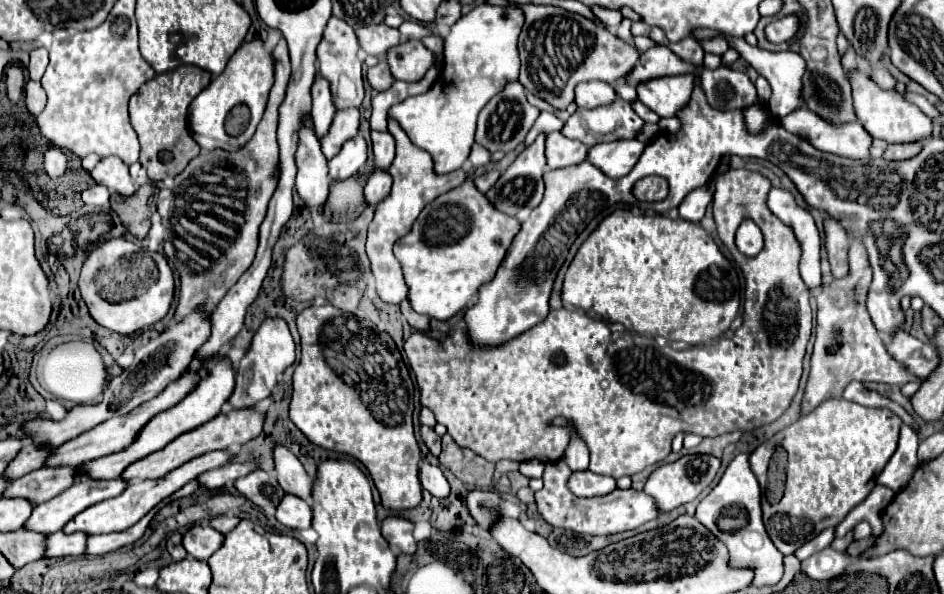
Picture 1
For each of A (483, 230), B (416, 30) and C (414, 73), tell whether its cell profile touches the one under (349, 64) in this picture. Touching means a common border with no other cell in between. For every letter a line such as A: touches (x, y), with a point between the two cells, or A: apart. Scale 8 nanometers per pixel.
A: apart
B: apart
C: apart

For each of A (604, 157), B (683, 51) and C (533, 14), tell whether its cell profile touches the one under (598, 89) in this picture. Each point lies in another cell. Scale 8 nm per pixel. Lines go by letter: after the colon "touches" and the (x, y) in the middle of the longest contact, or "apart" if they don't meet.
A: apart
B: apart
C: touches (589, 80)

